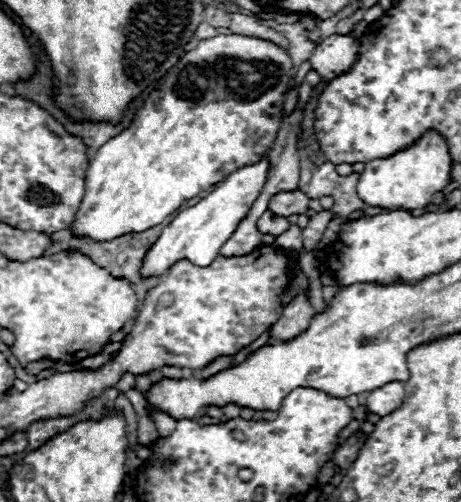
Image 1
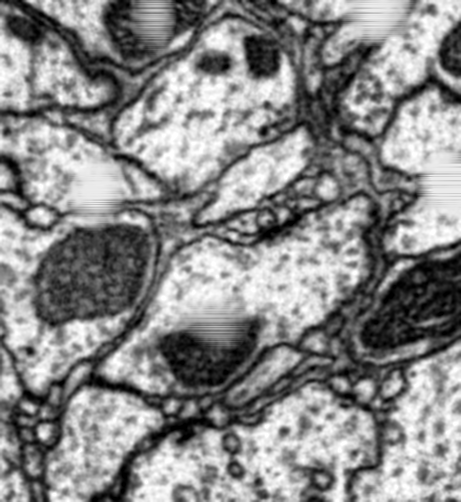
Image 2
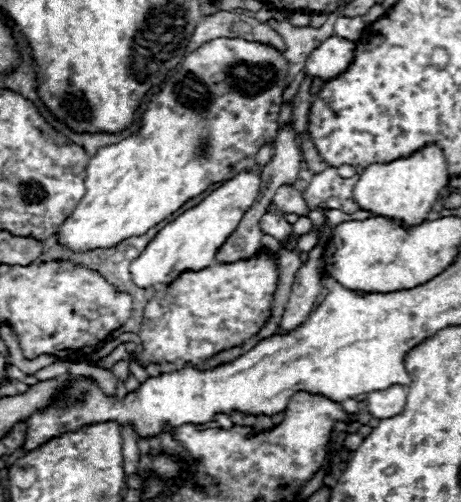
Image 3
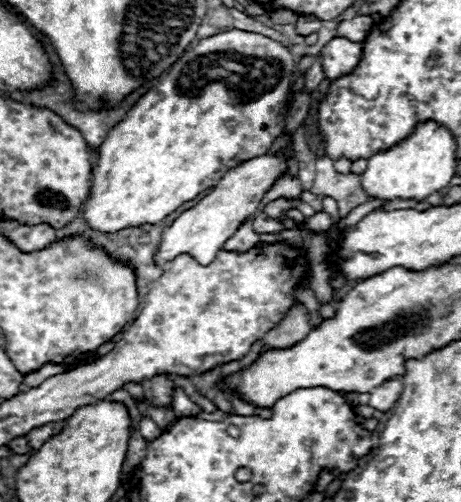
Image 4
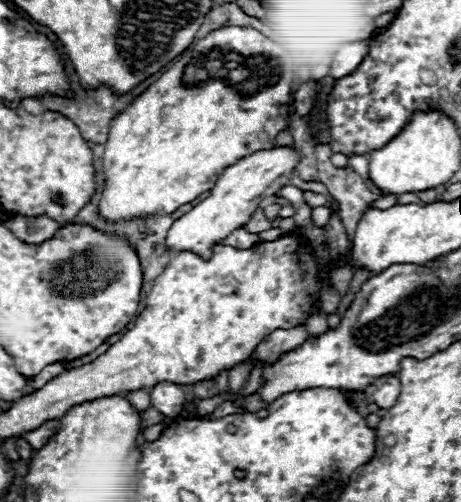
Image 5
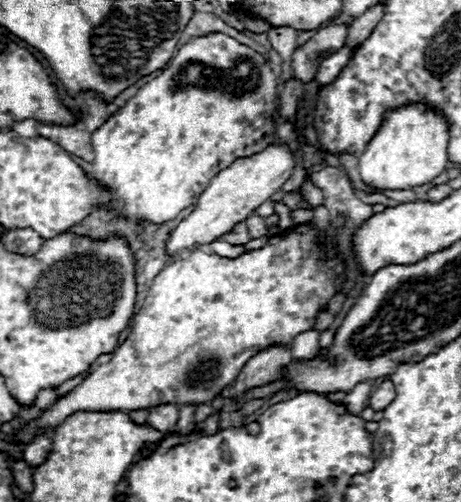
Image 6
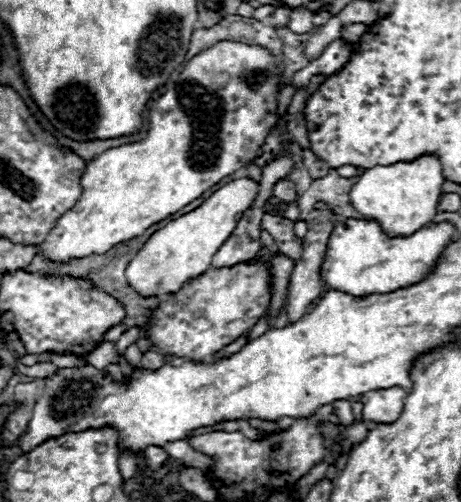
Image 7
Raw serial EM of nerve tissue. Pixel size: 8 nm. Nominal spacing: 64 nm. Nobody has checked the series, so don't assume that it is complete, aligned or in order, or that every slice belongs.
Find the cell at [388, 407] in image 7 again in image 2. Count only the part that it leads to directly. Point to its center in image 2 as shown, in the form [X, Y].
[394, 385]

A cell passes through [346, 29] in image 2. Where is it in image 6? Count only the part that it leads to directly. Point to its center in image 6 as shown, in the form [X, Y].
[325, 42]

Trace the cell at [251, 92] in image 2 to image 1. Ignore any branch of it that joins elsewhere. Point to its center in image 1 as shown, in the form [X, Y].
[222, 106]

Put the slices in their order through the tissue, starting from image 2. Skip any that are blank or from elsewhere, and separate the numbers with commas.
2, 6, 5, 4, 1, 3, 7

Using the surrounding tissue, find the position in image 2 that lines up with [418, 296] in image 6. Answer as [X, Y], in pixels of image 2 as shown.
[429, 291]

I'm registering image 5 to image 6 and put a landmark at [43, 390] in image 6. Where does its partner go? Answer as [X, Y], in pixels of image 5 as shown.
[51, 371]

